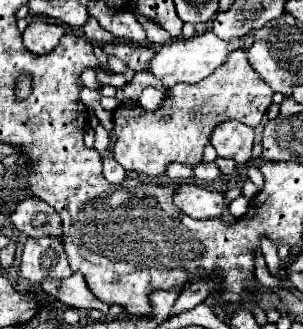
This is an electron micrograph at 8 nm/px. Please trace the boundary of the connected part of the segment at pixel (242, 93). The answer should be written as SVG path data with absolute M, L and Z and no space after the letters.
M232 51L232 55L228 55L228 61L218 67L208 79L202 79L196 85L174 85L162 105L152 111L152 113L144 113L136 103L124 103L114 111L114 133L116 133L116 143L114 143L114 159L120 161L124 165L126 171L136 171L136 173L144 173L150 177L158 177L166 173L166 167L170 163L186 163L186 165L198 165L202 163L202 153L206 143L210 141L210 133L216 125L220 125L222 121L230 121L236 119L248 127L256 127L262 123L266 109L272 103L272 95L274 91L260 79L260 75L256 75L256 71L252 69L252 65L248 63L246 51Z

